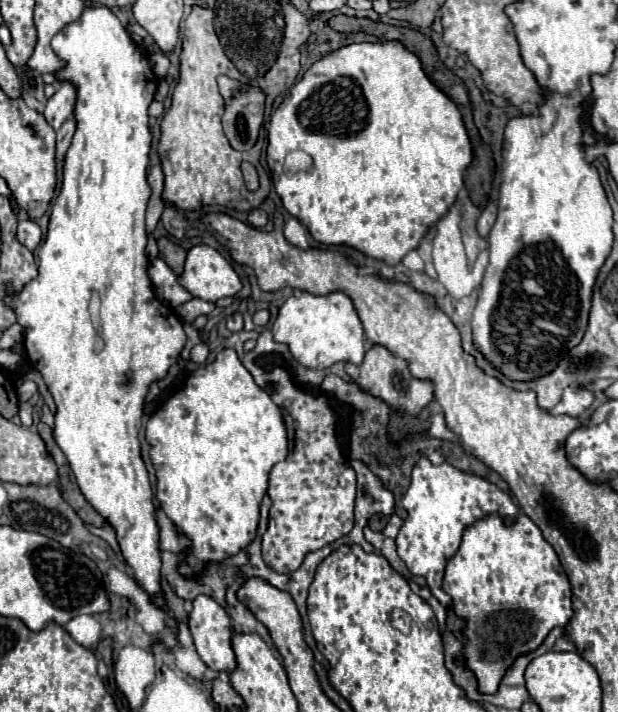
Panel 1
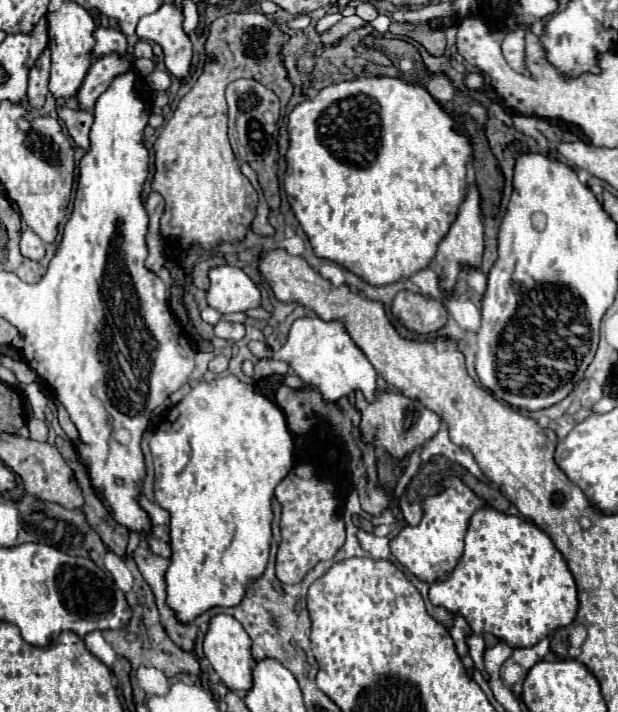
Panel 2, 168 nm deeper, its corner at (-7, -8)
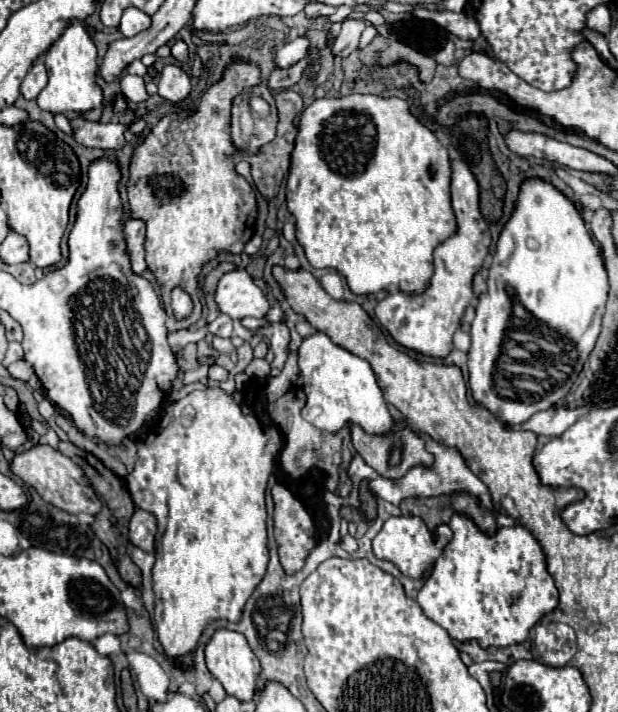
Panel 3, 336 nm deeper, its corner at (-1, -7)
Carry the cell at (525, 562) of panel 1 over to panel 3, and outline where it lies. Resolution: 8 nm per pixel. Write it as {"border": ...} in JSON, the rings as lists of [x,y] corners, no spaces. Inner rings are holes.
{"border":[[[455,513],[449,527],[453,539],[435,561],[433,573],[415,601],[459,643],[477,641],[483,649],[523,643],[531,627],[559,603],[541,545],[521,525],[503,527],[489,537],[469,517]]]}

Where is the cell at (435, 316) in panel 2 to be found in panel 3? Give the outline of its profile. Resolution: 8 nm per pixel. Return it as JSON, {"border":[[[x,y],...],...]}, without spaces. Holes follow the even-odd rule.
{"border":[[[459,159],[451,161],[451,169],[451,201],[459,227],[453,237],[435,249],[435,275],[431,285],[423,295],[413,297],[393,291],[375,307],[375,317],[399,345],[435,359],[445,359],[453,351],[453,333],[459,329],[465,309],[473,301],[471,281],[481,271],[491,245],[489,227],[479,211],[479,187],[473,173]]]}

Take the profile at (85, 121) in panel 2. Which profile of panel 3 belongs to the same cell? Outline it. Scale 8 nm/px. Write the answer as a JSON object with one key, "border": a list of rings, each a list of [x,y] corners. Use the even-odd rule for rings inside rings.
{"border":[[[75,119],[71,123],[75,139],[85,147],[97,147],[103,151],[117,151],[125,145],[121,123],[93,123],[87,119]]]}

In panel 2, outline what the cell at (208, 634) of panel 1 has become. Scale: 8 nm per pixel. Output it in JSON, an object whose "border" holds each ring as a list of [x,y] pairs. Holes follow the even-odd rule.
{"border":[[[215,614],[209,620],[209,630],[203,640],[203,652],[211,668],[229,690],[247,692],[251,688],[251,638],[247,638],[247,632],[243,630],[243,626],[239,626],[239,622],[235,622],[235,618],[231,618],[229,614]]]}

